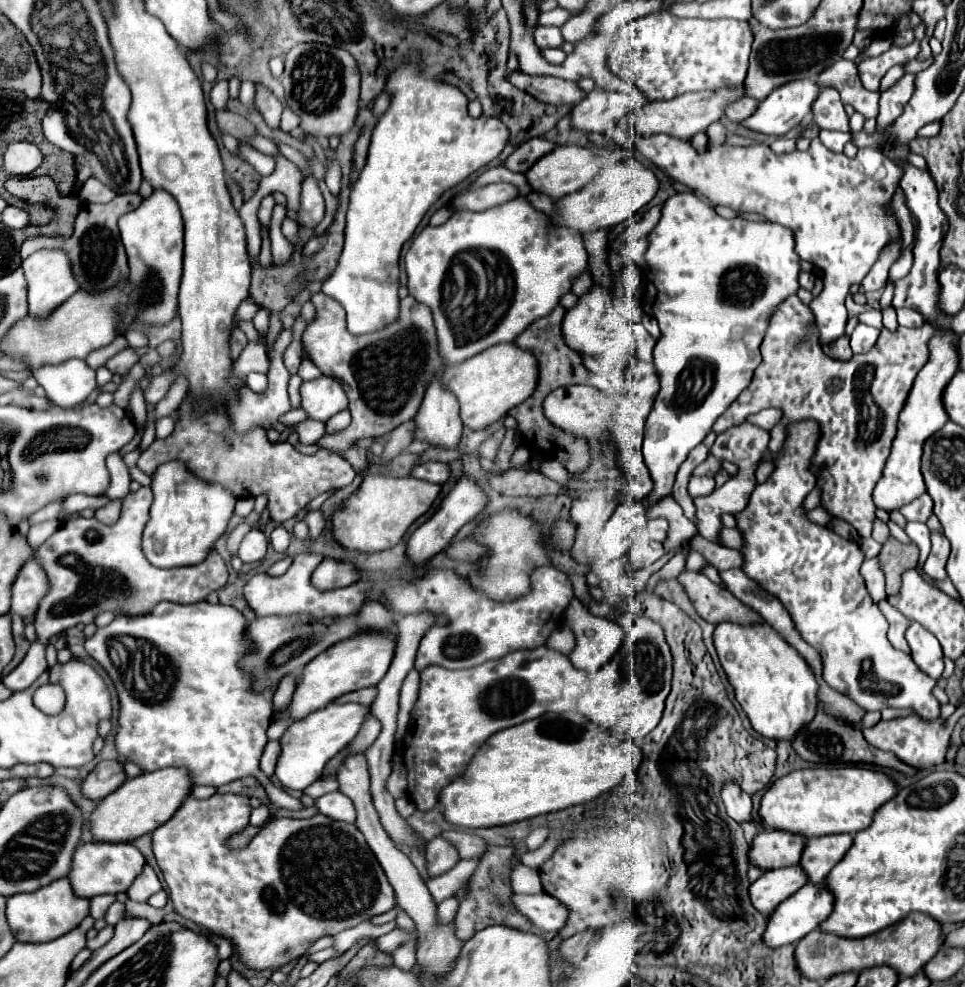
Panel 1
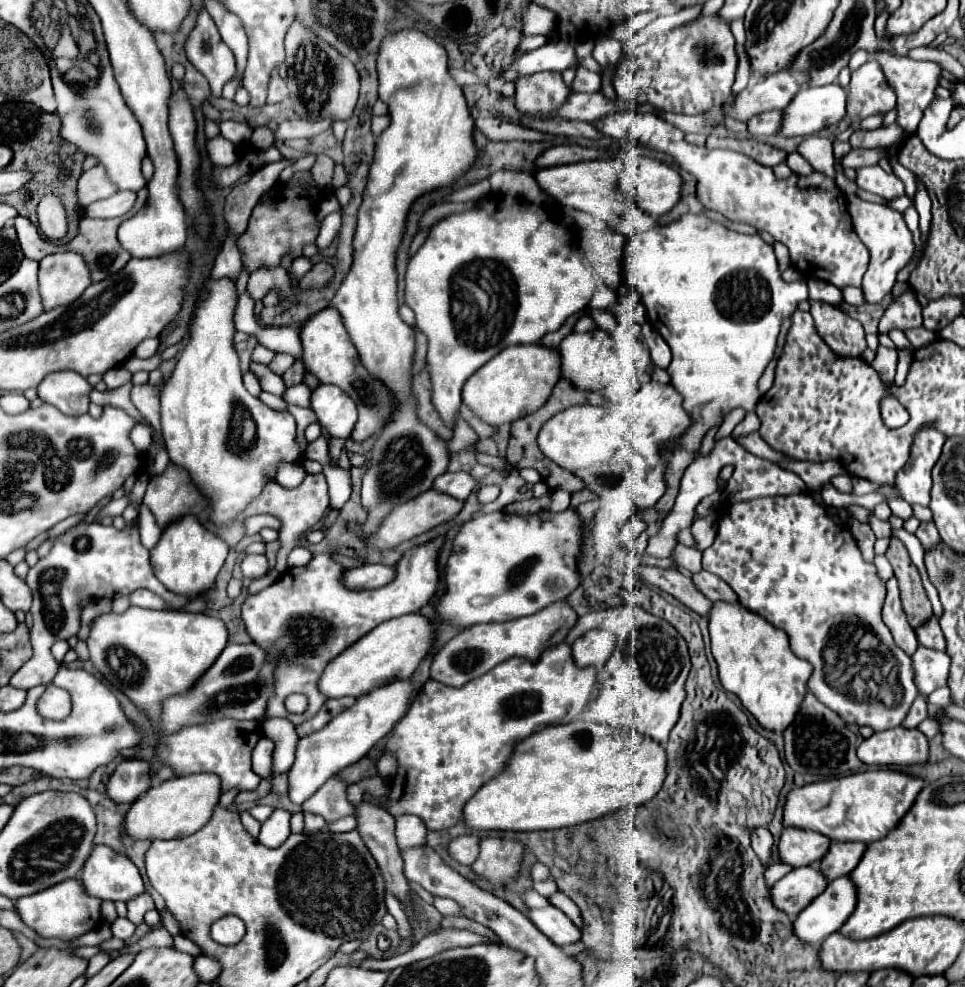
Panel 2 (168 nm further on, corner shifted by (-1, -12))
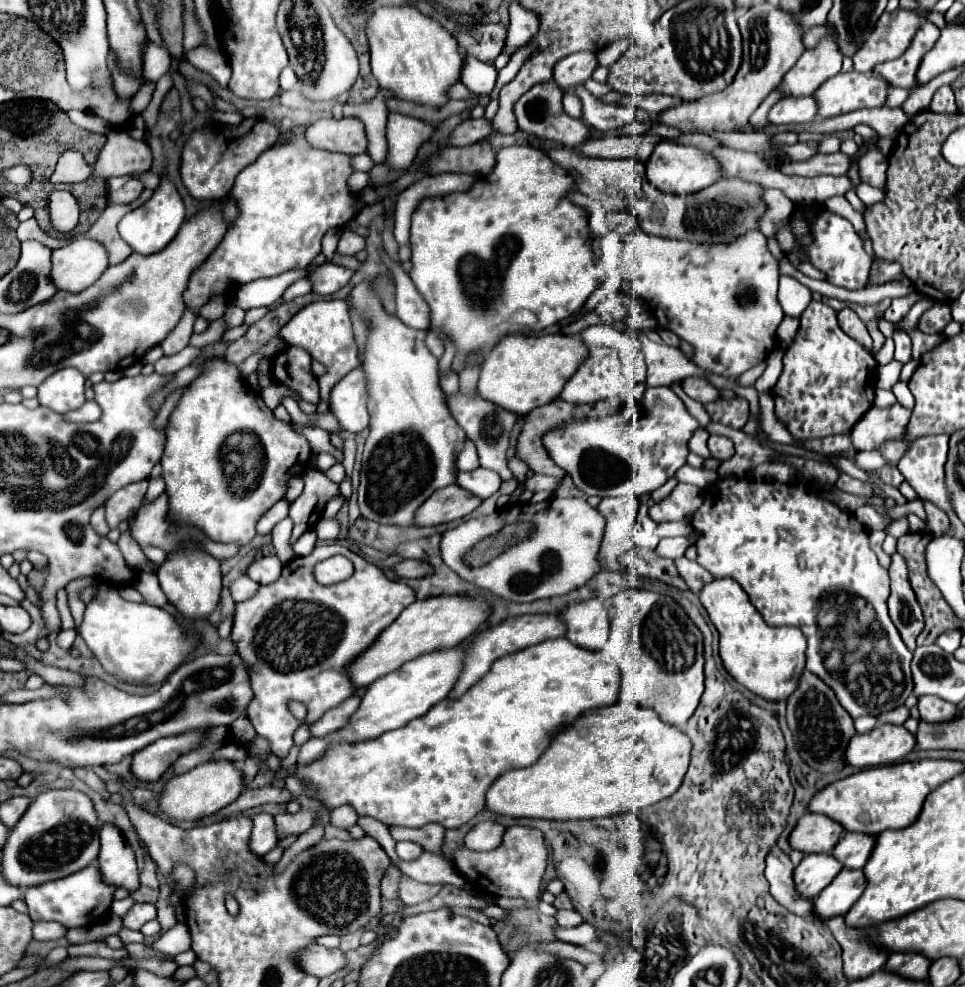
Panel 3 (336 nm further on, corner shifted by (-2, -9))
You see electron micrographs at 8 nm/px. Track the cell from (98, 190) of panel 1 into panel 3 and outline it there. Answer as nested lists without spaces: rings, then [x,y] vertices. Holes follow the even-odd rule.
[[[129,178],[129,182],[121,188],[121,190],[117,190],[117,192],[111,192],[109,194],[109,202],[111,204],[121,204],[121,202],[133,202],[135,198],[139,198],[139,194],[143,192],[143,182],[137,178]]]

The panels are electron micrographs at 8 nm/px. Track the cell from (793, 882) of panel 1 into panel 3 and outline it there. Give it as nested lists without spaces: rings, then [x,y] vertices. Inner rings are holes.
[[[807,854],[795,868],[795,886],[805,898],[815,898],[843,870],[833,854]]]

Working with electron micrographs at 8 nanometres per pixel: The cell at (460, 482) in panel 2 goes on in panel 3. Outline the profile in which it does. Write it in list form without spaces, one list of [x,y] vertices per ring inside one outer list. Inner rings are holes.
[[[477,468],[473,472],[459,472],[457,474],[457,484],[485,500],[485,498],[493,496],[499,490],[501,476],[497,472],[493,472],[493,470]]]

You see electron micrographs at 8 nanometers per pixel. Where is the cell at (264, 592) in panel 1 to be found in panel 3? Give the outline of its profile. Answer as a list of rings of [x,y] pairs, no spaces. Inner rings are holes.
[[[335,542],[315,546],[309,556],[293,558],[285,564],[283,574],[277,582],[259,586],[259,590],[251,598],[235,604],[231,640],[235,644],[235,652],[241,656],[241,660],[249,669],[249,682],[253,690],[253,700],[247,706],[247,718],[251,720],[257,734],[269,742],[269,748],[275,756],[285,758],[289,754],[293,746],[293,734],[301,726],[301,722],[289,712],[289,702],[295,700],[305,704],[307,722],[311,724],[317,722],[327,710],[339,706],[343,700],[353,696],[357,688],[347,678],[349,662],[363,654],[411,602],[415,602],[413,588],[401,582],[383,580],[383,572],[377,566],[369,564],[365,558],[351,552],[347,546]],[[335,554],[343,554],[345,558],[349,558],[355,566],[355,572],[351,578],[335,586],[319,586],[313,578],[313,566]]]

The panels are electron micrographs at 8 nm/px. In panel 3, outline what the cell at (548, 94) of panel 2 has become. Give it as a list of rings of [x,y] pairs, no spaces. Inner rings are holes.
[[[553,80],[547,82],[547,86],[533,86],[527,94],[523,94],[523,98],[519,98],[515,102],[515,108],[513,108],[519,130],[523,130],[527,134],[535,134],[535,136],[545,138],[545,140],[555,140],[563,146],[573,146],[573,148],[591,140],[591,128],[585,126],[583,120],[575,120],[575,118],[567,116],[563,112],[561,98],[563,98],[561,88]]]

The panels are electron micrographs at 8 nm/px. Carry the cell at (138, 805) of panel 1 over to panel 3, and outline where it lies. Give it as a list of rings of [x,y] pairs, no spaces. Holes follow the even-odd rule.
[[[211,760],[211,762],[205,762],[185,774],[173,776],[169,780],[169,784],[165,786],[165,790],[161,792],[159,808],[169,818],[175,818],[175,820],[201,820],[201,818],[207,818],[207,816],[219,812],[233,800],[237,800],[243,786],[245,786],[243,772],[237,768],[235,762]]]

